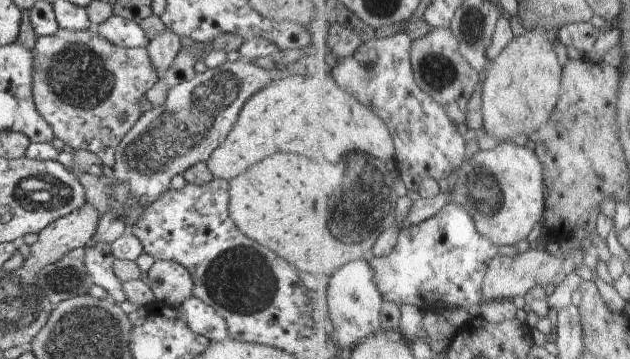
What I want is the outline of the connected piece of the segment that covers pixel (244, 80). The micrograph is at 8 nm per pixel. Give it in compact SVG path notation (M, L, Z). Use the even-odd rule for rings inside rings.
M249 58L233 62L228 60L217 68L208 68L203 73L197 73L190 81L175 85L169 91L167 103L144 112L122 138L115 151L111 175L126 185L136 204L144 207L151 204L170 189L170 180L174 175L182 175L194 164L207 161L210 154L230 133L246 100L272 81L274 80L268 70L258 64L254 65Z

